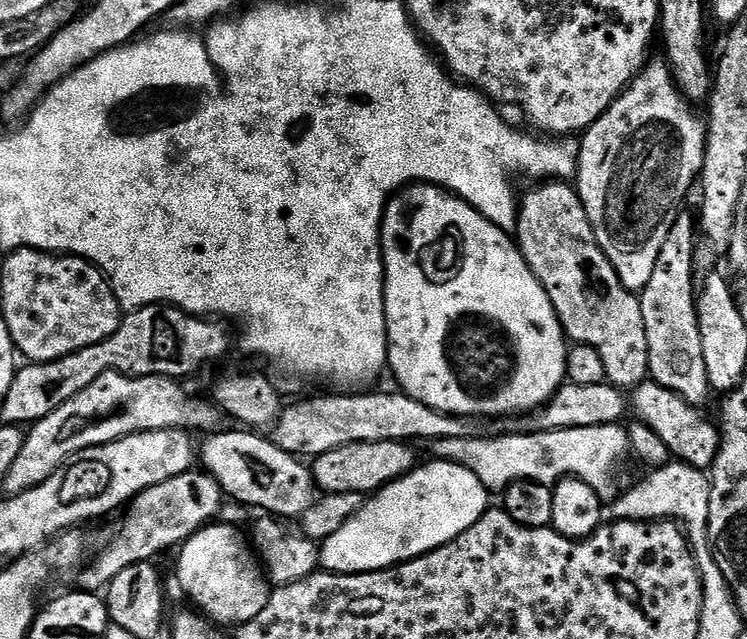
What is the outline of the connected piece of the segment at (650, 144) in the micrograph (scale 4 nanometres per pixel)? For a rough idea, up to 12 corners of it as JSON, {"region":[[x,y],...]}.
{"region":[[652,58],[579,141],[574,187],[637,294],[708,126]]}

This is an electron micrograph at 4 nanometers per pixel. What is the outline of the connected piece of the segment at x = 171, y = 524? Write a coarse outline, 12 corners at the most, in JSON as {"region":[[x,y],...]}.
{"region":[[203,470],[142,490],[108,545],[79,569],[99,593],[155,561],[225,504]]}

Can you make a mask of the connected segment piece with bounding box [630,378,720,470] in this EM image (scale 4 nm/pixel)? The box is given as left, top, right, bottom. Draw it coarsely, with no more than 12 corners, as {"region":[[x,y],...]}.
{"region":[[651,378],[631,389],[635,419],[677,461],[711,469],[720,430]]}

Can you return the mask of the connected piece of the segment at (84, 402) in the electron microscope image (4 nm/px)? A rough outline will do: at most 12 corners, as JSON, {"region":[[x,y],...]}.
{"region":[[102,374],[27,429],[5,497],[130,434],[212,434],[170,376]]}

